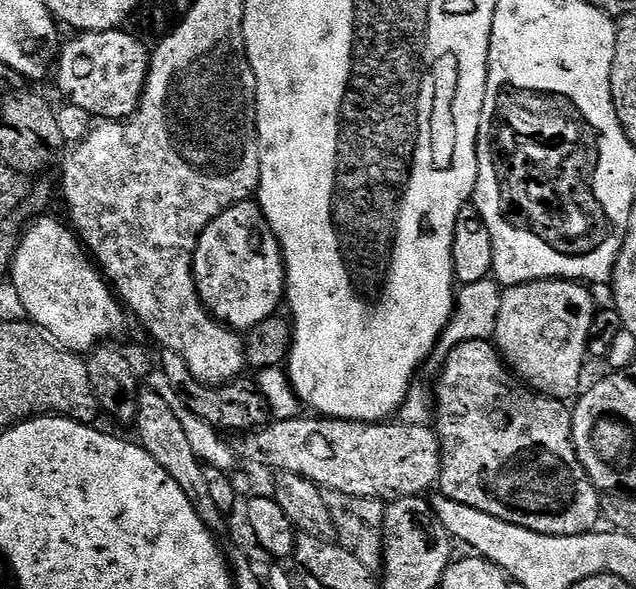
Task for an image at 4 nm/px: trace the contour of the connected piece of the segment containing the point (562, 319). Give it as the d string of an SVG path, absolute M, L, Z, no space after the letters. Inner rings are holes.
M540 279L537 282L521 283L502 290L499 317L496 319L494 342L506 364L533 390L556 398L561 402L572 400L579 392L581 373L588 347L591 325L597 312L597 304L586 284L578 280Z

